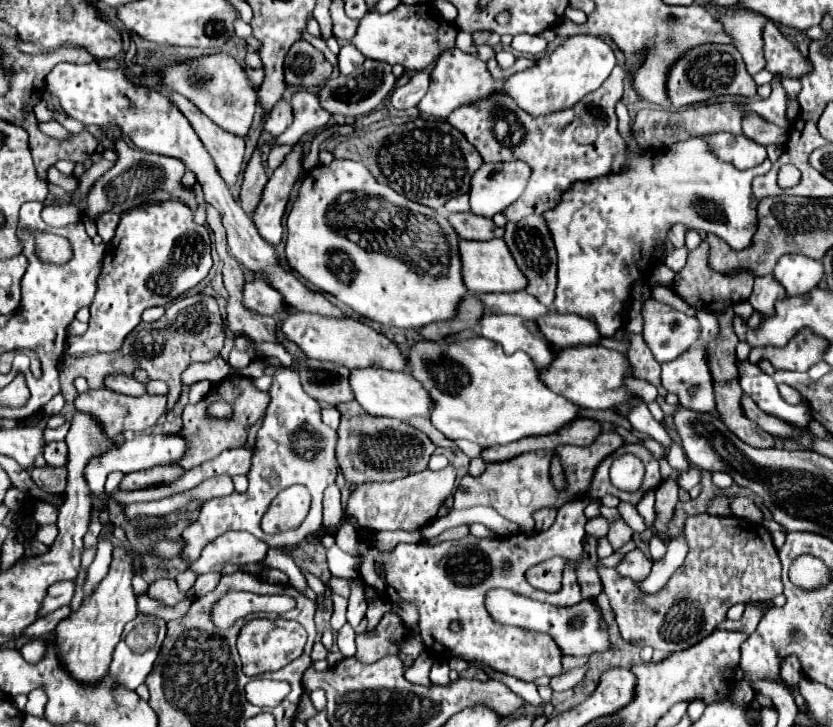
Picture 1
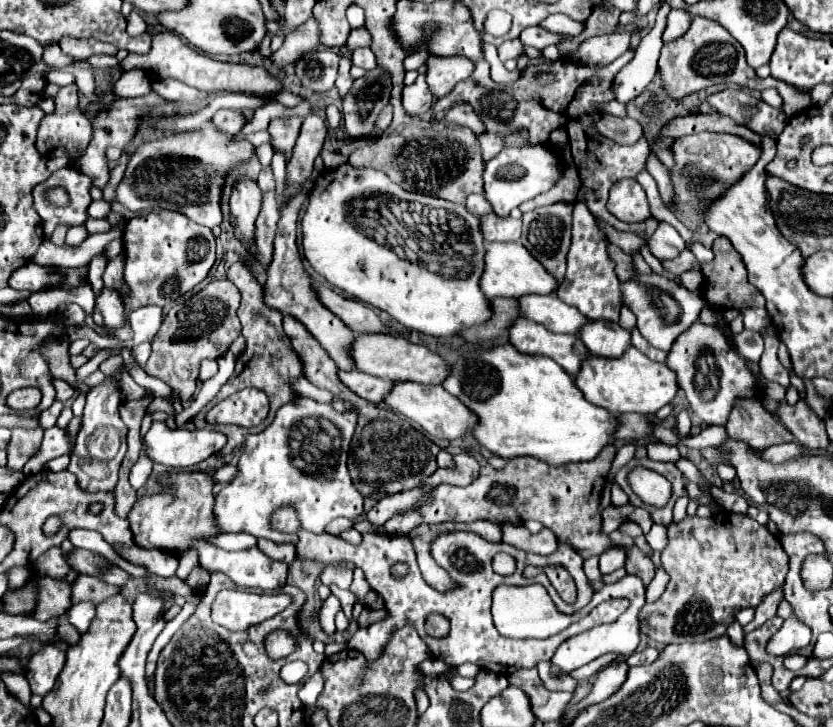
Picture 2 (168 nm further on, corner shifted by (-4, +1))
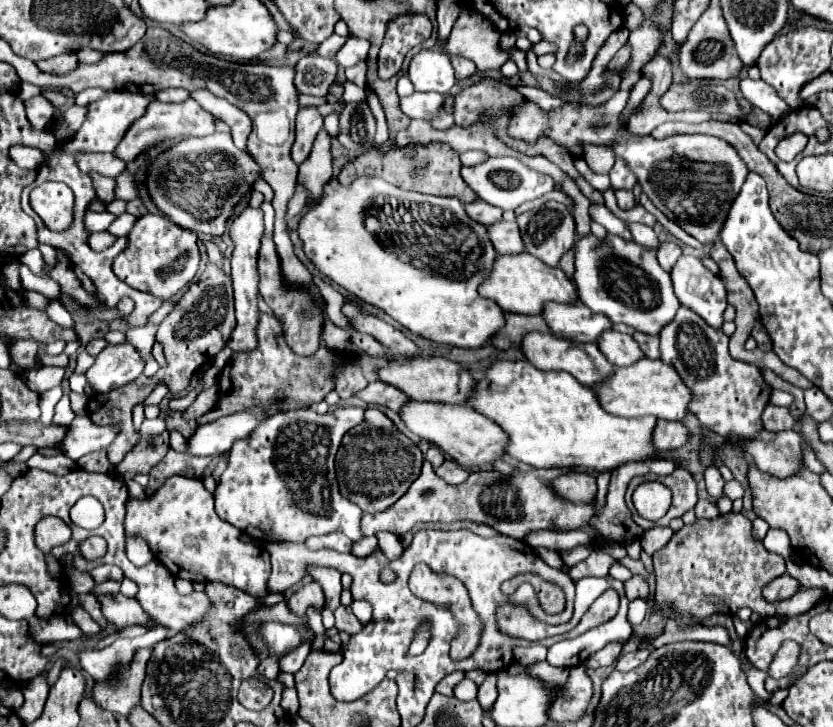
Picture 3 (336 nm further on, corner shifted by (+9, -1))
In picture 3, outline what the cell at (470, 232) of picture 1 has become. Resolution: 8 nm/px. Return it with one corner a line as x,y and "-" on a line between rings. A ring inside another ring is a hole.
500,220
492,226
488,226
492,244
496,246
498,254
520,254
524,252
524,242
520,236
520,228
516,222

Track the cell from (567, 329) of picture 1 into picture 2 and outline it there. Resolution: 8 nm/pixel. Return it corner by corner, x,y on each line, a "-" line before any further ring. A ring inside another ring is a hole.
605,320
587,322
577,334
577,338
595,356
609,356
609,358
621,356
621,352
631,346
629,330
621,328
615,322
605,322

